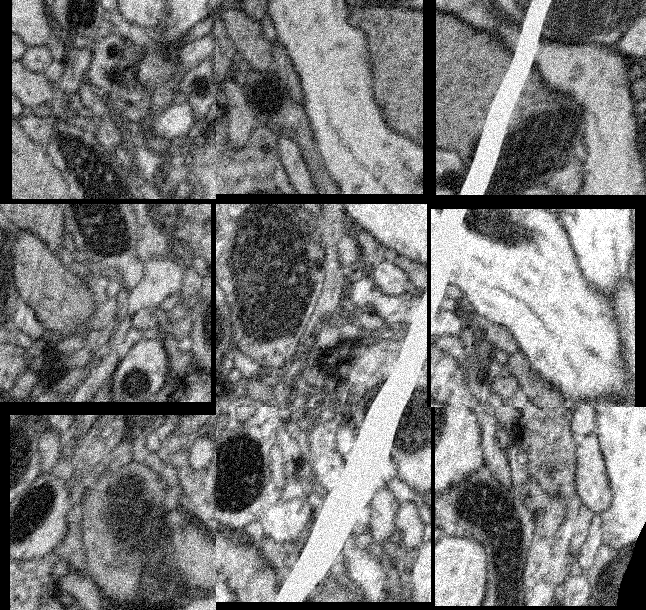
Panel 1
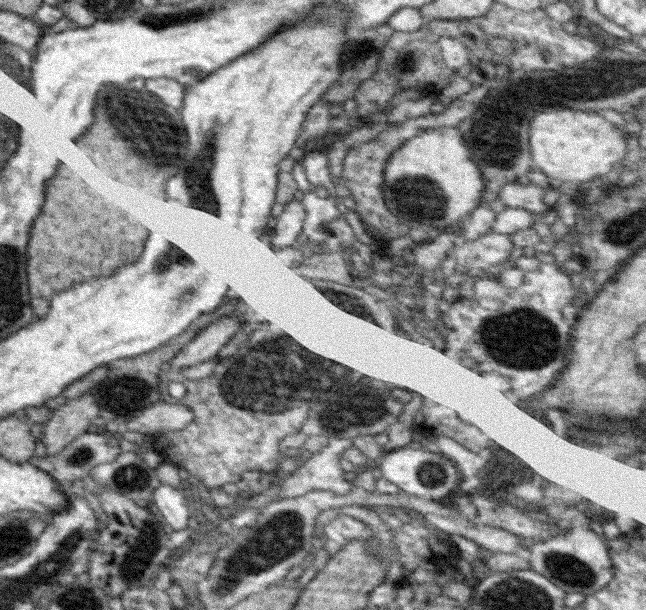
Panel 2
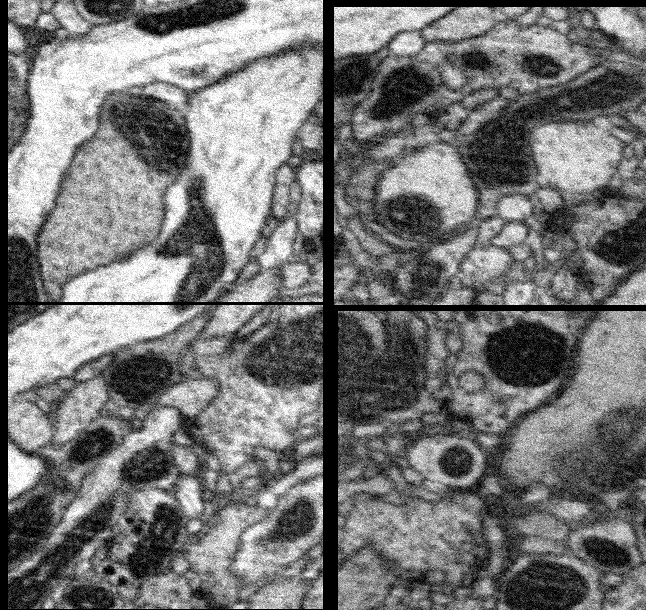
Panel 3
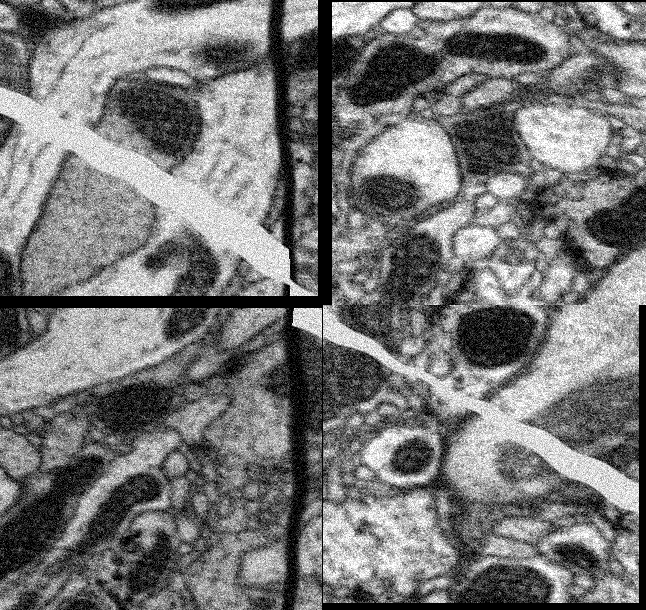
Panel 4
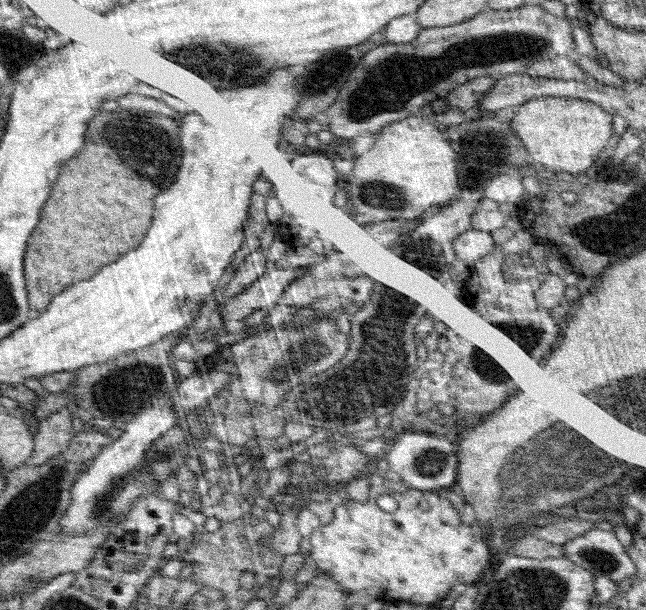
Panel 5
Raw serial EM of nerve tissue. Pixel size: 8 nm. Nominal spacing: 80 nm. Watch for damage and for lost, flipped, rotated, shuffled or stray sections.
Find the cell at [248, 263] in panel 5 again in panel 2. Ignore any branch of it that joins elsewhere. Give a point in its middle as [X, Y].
[290, 223]

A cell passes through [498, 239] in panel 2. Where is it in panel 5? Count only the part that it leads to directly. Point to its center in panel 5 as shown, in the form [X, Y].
[470, 248]

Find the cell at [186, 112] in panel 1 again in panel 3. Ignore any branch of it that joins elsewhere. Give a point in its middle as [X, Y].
[188, 490]

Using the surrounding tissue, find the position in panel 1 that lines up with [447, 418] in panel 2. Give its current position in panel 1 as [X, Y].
[203, 425]

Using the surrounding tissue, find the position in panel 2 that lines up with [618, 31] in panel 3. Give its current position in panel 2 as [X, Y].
[611, 19]

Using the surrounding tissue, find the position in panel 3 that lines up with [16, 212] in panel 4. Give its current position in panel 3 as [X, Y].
[30, 204]

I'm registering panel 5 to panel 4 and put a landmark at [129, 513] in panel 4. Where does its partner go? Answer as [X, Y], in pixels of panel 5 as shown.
[121, 501]

